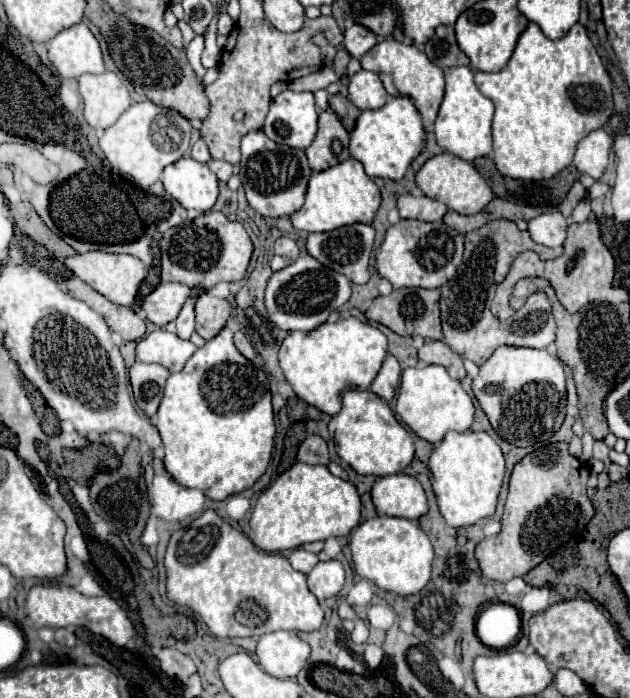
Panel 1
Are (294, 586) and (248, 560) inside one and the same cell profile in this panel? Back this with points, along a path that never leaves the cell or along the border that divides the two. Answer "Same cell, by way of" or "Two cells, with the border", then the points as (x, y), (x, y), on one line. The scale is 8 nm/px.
Same cell, by way of (270, 565)

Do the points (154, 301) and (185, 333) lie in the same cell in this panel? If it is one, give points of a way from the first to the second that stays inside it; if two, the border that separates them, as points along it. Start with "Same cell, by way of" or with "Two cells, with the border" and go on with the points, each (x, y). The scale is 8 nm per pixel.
Two cells, with the border (174, 321), (177, 319), (177, 316), (179, 315), (181, 308), (183, 308), (183, 306), (185, 305), (185, 302), (194, 295)

